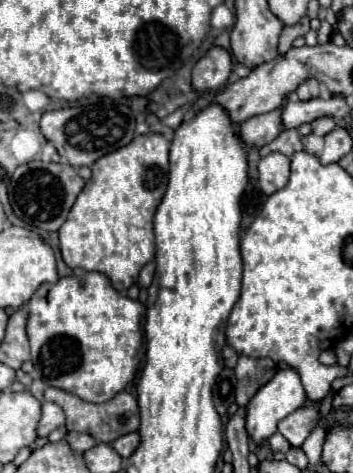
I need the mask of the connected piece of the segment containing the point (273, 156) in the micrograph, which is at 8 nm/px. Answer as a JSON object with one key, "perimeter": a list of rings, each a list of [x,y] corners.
{"perimeter":[[[270,153],[270,155],[260,159],[258,171],[260,171],[260,177],[258,177],[260,189],[266,195],[272,195],[278,189],[282,189],[286,185],[286,181],[288,181],[290,157],[282,155],[282,153]]]}

